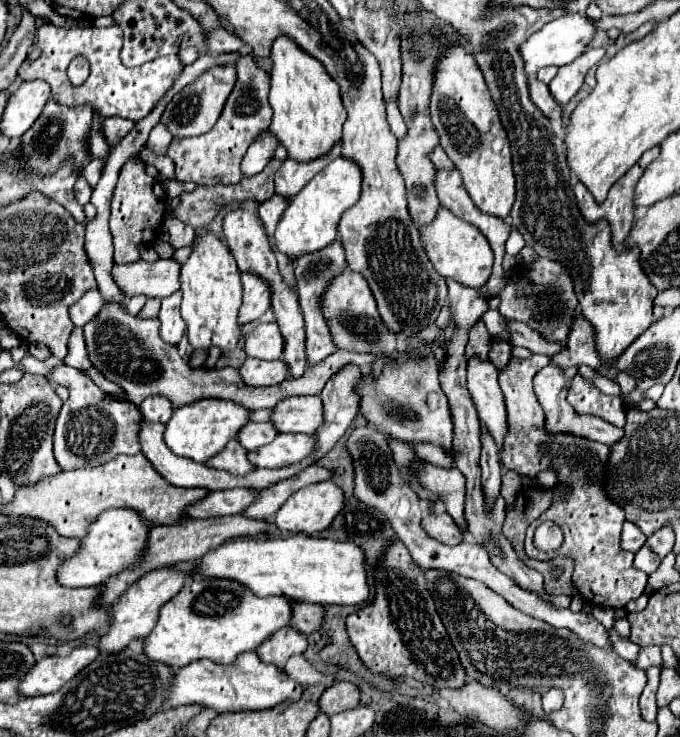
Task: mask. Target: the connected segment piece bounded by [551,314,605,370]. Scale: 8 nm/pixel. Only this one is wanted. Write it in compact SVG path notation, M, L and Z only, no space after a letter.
M581 314L575 316L573 326L569 328L567 350L551 356L551 364L563 366L563 370L575 364L587 364L595 370L605 366L605 362L601 362L601 356L597 354L597 348L593 346L593 326L589 326L589 322L581 318Z

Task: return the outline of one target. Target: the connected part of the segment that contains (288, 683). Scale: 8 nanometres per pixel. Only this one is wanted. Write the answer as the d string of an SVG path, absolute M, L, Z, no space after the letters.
M245 652L229 666L221 666L209 660L197 660L189 666L177 668L171 682L171 694L167 704L173 708L183 704L201 704L217 712L241 712L267 710L287 700L297 702L301 700L301 694L301 684L291 680L281 668L261 662L261 658L257 658L257 652Z

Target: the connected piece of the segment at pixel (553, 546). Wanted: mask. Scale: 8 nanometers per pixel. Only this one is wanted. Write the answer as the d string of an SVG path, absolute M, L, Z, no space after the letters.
M543 522L541 526L537 526L535 530L535 546L543 552L551 552L557 550L563 542L563 532L557 524L553 522Z

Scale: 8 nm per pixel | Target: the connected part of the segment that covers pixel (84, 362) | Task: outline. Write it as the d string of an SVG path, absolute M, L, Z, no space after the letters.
M73 330L71 338L69 338L69 354L65 356L65 364L79 368L79 370L89 370L89 356L87 356L87 346L85 346L85 338L83 338L83 330Z

